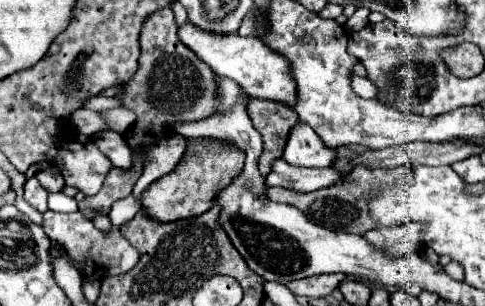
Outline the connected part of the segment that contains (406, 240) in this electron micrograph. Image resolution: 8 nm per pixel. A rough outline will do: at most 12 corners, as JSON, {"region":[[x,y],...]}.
{"region":[[424,224],[378,226],[364,236],[392,256],[422,244]]}

